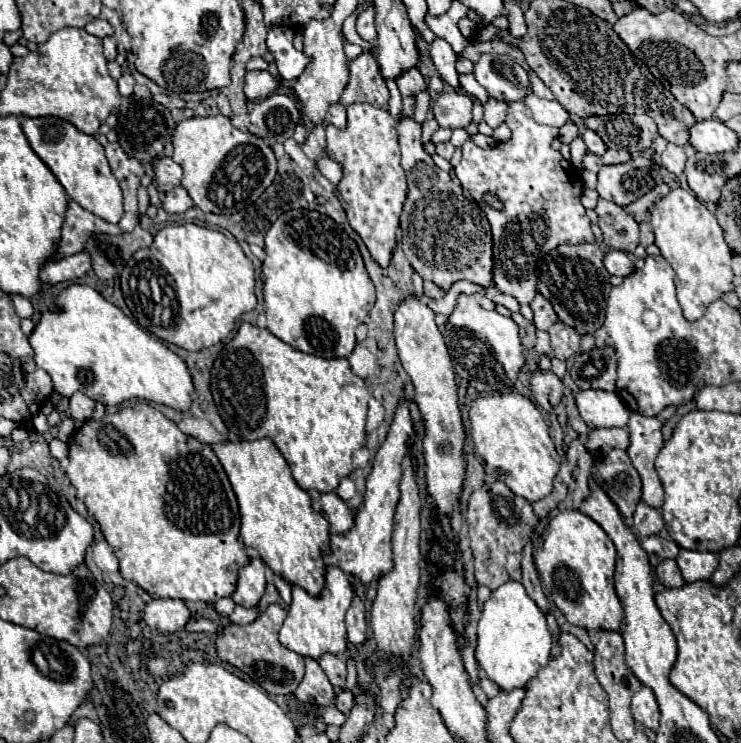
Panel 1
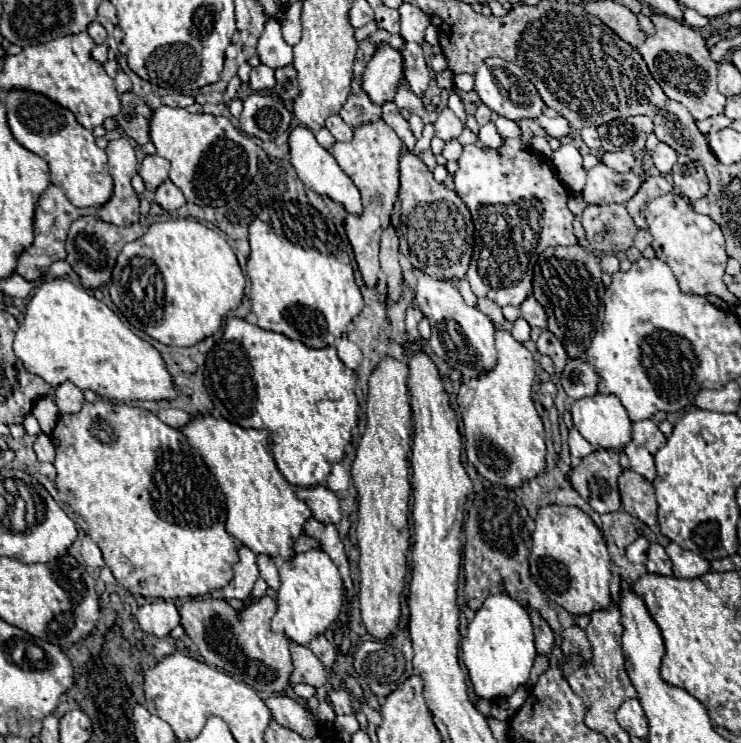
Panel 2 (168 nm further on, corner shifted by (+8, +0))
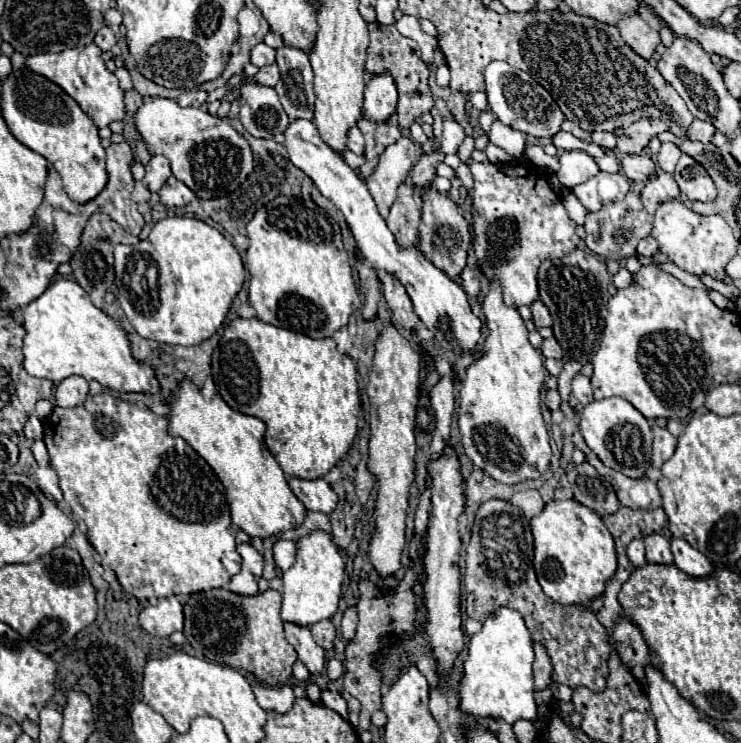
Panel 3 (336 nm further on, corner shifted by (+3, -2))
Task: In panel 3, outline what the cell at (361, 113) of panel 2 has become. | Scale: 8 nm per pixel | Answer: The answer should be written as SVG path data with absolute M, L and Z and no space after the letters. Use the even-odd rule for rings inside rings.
M361 116L357 120L357 128L361 130L361 134L365 138L365 158L367 158L367 162L359 168L359 172L369 174L373 170L373 166L377 164L381 150L385 150L385 146L393 144L401 136L401 130L399 130L399 126L391 126L389 122L373 122L365 116Z

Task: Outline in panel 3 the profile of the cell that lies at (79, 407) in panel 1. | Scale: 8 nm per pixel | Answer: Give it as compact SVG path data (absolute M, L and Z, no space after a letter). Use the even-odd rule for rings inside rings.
M69 376L57 386L55 400L57 406L61 408L75 408L85 402L87 394L89 394L89 382L81 376Z

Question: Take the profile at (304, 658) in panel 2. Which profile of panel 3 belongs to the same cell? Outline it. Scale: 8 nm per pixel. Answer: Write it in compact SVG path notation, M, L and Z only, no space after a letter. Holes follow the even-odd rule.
M285 624L285 636L287 642L295 648L299 660L307 666L307 670L313 676L319 676L325 670L325 652L321 646L315 644L309 628L303 626L293 626L293 624Z

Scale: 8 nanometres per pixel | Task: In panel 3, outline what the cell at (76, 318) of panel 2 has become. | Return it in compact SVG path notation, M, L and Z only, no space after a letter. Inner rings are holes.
M61 278L29 302L23 308L23 326L27 330L23 340L23 366L35 378L47 378L59 384L77 374L87 382L97 380L103 388L117 392L157 394L161 390L155 370L133 358L129 334L113 316L97 308L75 280Z

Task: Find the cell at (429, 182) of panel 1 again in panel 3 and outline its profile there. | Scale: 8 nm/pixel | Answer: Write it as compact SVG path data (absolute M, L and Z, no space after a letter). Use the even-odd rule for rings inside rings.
M433 184L423 190L423 206L421 206L421 224L419 224L419 242L417 250L441 272L449 278L455 278L465 268L467 254L471 250L471 232L469 222L461 214L459 206L449 200L447 194L441 194Z

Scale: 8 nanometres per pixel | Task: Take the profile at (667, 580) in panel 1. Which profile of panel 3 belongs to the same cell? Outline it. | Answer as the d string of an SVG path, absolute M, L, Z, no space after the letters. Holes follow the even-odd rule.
M649 534L643 538L647 548L649 564L673 564L673 554L669 550L669 542L661 534Z

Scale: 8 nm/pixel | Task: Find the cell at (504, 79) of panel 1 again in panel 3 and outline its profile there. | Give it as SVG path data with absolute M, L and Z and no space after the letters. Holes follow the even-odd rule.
M491 62L485 70L485 84L487 84L489 108L497 114L497 118L503 124L507 124L515 130L521 130L529 136L551 138L559 130L561 122L565 120L559 106L551 98L551 94L539 82L535 82L531 74L511 66L507 62Z

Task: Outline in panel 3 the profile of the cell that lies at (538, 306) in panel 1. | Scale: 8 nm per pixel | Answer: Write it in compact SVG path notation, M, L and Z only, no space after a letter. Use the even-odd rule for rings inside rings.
M535 300L531 304L531 312L533 312L533 324L537 328L543 328L543 326L551 326L553 320L551 320L551 314L547 310L547 306L541 302L541 300Z

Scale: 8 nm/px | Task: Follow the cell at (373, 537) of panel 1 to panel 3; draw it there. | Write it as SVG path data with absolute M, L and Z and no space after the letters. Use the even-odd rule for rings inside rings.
M277 540L273 544L273 558L275 558L277 568L287 570L295 562L295 556L297 556L297 542L295 540Z

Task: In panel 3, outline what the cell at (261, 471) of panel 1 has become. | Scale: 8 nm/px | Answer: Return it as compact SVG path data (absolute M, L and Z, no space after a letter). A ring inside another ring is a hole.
M189 380L179 384L179 390L171 398L169 406L169 434L181 436L187 444L191 444L223 482L235 530L243 530L251 538L265 540L301 526L307 508L297 500L277 460L263 444L265 424L259 418L237 414L221 396L205 400L199 388Z

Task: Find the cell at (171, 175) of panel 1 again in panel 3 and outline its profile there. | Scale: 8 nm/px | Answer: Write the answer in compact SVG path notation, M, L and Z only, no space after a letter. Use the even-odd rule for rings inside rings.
M151 156L149 164L145 166L145 178L143 184L151 190L151 192L159 192L159 188L165 184L165 180L171 176L171 168L169 168L169 160L165 156Z

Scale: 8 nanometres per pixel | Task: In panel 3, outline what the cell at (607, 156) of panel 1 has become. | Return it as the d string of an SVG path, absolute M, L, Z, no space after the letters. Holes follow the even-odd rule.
M637 154L621 156L621 172L633 182L647 180L653 174L653 168L655 166L649 156L637 156Z

